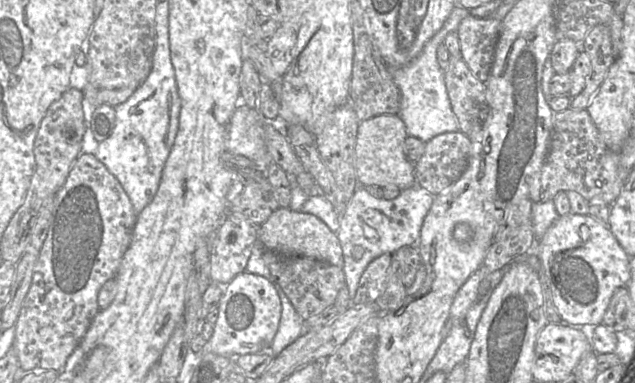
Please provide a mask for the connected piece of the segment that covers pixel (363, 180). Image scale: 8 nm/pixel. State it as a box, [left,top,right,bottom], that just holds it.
[355,114,416,190]

